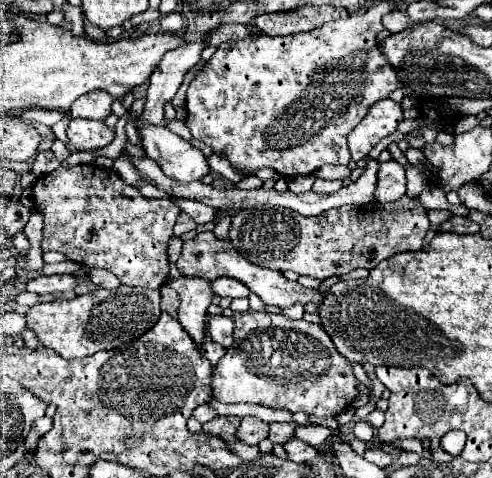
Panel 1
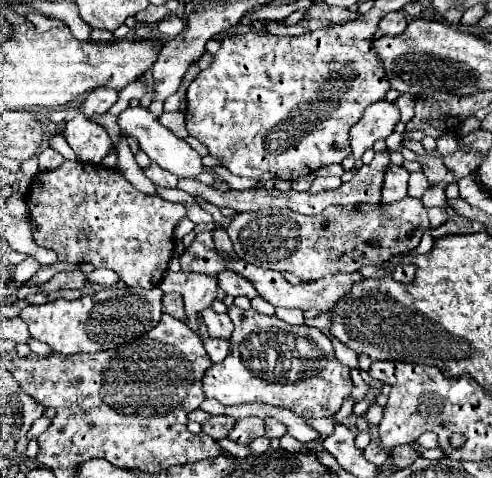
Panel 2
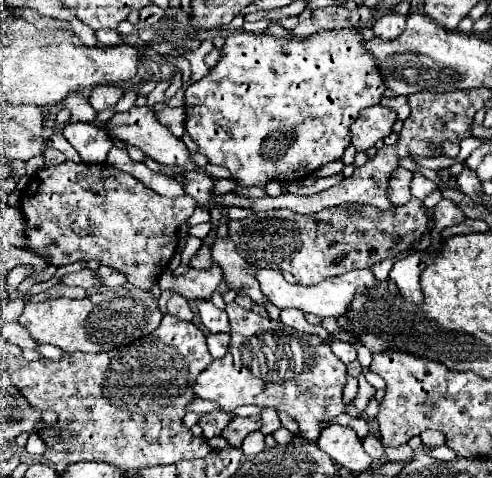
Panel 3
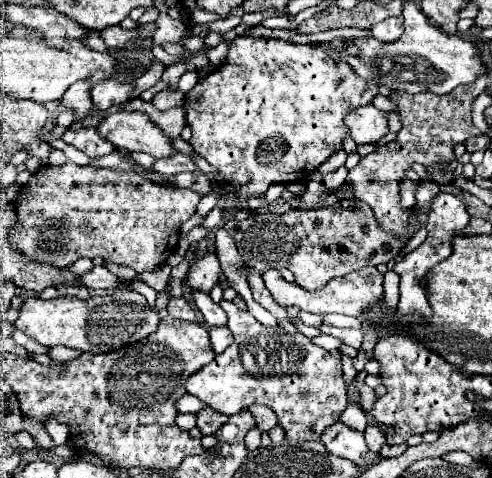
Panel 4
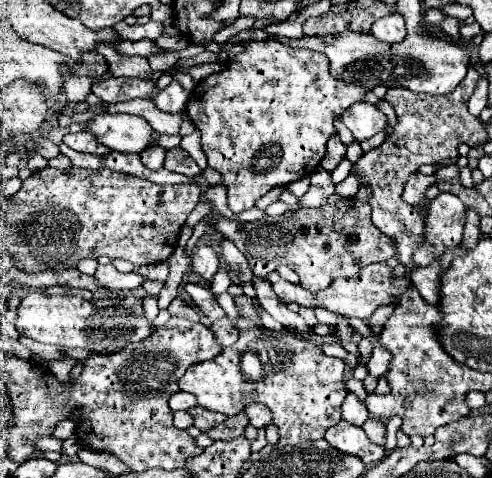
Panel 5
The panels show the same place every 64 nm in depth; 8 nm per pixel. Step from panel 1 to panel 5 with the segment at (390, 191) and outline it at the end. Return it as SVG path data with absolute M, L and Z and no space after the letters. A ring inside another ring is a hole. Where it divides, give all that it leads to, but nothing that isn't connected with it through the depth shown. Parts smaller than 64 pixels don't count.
M420 172L412 174L412 176L408 178L408 182L404 184L402 200L404 200L406 204L410 204L410 206L422 204L424 192L426 192L426 188L428 188L432 182L434 182L434 176L424 176L424 174L420 174Z

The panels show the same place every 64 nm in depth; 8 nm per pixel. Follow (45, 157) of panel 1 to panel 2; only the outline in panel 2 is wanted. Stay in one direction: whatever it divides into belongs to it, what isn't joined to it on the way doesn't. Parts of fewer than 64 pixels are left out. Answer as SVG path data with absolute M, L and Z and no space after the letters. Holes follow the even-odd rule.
M44 148L44 150L38 154L38 168L40 168L40 170L54 170L54 168L58 168L62 162L64 162L64 158L62 158L56 150L52 150L52 148Z

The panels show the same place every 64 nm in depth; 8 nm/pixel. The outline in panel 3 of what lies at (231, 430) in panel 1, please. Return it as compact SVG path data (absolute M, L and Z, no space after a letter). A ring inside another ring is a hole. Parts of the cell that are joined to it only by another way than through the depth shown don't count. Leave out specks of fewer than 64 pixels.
M210 412L210 414L204 414L198 424L206 438L214 438L222 434L222 430L228 426L230 420L232 420L232 414L228 412Z

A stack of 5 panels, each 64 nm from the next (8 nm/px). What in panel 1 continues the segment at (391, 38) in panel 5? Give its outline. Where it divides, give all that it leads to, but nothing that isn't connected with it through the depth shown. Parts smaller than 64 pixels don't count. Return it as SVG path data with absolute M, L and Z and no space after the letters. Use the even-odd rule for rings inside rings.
M392 10L392 12L388 12L384 18L382 18L382 22L384 22L384 28L388 30L388 32L402 32L402 30L406 30L406 28L410 28L412 26L412 20L404 14L404 12L400 12L400 10Z

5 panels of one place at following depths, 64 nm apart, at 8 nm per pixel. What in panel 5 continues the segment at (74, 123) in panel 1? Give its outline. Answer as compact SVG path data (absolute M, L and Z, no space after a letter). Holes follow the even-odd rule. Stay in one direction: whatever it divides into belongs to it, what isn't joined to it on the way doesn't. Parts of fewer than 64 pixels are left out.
M78 132L78 134L66 134L62 138L66 146L70 146L76 152L86 152L86 154L108 154L110 148L100 144L92 132Z

